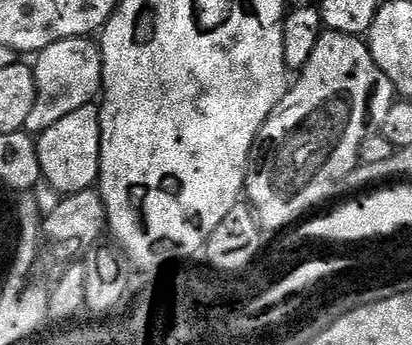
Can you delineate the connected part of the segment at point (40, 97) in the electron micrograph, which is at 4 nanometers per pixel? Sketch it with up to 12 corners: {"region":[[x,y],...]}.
{"region":[[50,43],[34,57],[34,108],[23,131],[44,133],[97,100],[100,46]]}

